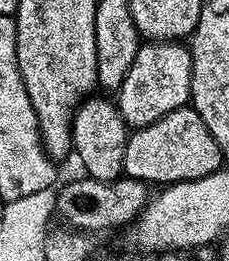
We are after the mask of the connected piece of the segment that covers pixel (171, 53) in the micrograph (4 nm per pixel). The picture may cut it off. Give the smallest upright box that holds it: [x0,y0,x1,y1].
[116,42,192,129]

